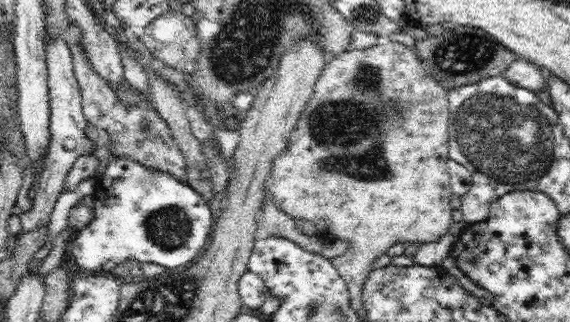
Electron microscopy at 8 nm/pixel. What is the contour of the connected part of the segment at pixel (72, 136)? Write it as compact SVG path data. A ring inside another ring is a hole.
M62 36L52 39L49 45L45 45L45 49L49 105L51 106L49 120L51 137L37 188L31 195L31 210L28 213L20 213L17 210L23 227L21 234L28 234L40 226L47 226L54 205L60 193L65 190L67 174L74 166L76 159L85 154L92 154L94 148L94 141L86 136L87 120L82 110L81 88L73 71L72 53Z

